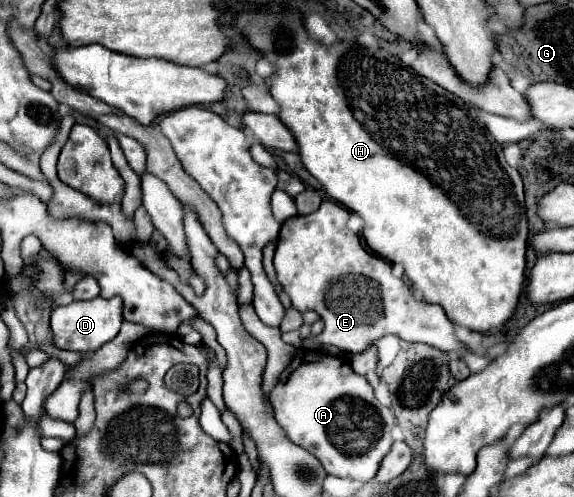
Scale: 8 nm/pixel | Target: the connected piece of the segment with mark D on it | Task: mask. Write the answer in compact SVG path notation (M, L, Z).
M95 297L91 301L73 301L69 305L55 307L51 313L51 331L55 337L55 345L59 349L69 349L79 353L97 351L101 345L117 337L123 323L121 311L123 311L123 301L119 297L111 299Z

